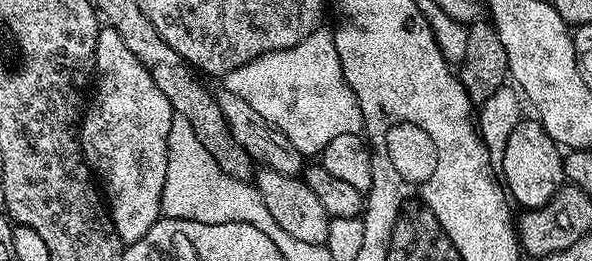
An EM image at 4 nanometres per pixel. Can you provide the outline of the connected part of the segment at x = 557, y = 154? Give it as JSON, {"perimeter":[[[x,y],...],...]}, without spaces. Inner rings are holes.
{"perimeter":[[[522,119],[511,131],[500,176],[507,186],[508,196],[516,204],[518,201],[522,210],[543,207],[566,184],[562,150],[551,139],[551,135],[547,135],[540,121]]]}

